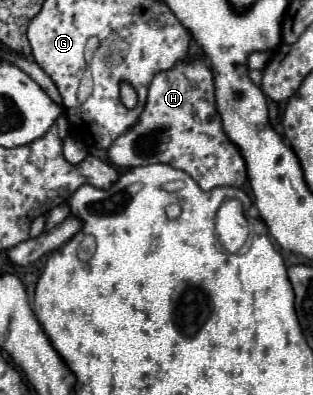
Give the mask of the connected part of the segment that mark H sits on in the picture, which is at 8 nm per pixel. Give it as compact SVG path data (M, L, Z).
M200 56L178 60L170 70L154 76L140 120L112 142L108 158L116 168L166 162L188 172L202 190L212 190L216 186L242 188L248 180L244 158L236 144L228 140L216 110L212 68Z

